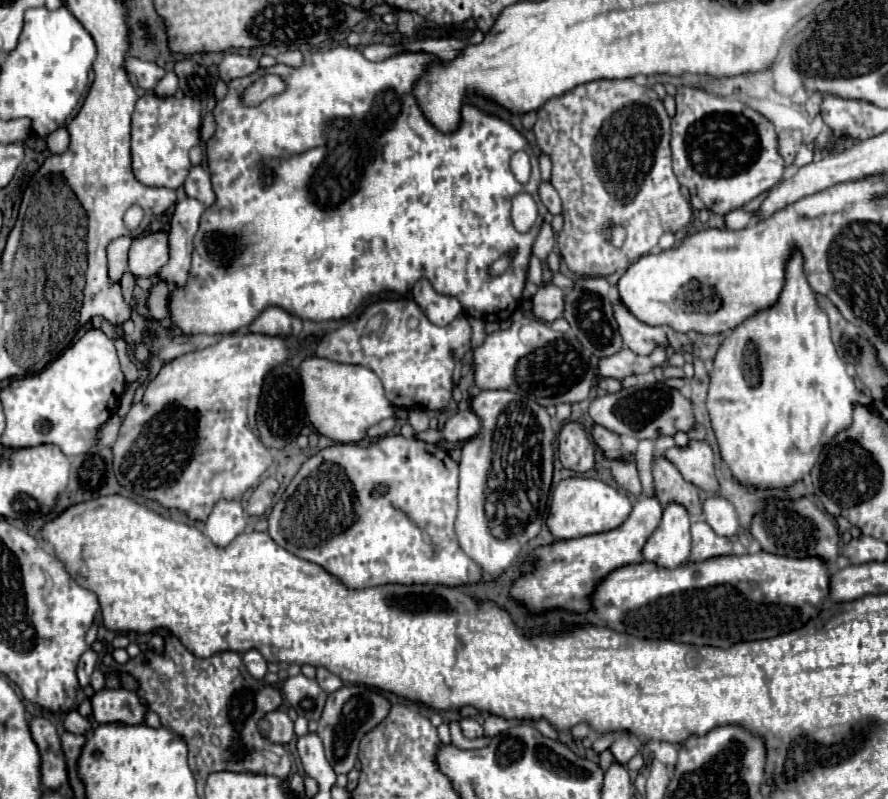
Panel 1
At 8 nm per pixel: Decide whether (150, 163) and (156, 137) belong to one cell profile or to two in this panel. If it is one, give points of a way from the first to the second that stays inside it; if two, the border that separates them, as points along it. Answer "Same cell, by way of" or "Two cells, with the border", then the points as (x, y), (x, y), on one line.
Same cell, by way of (153, 150)

